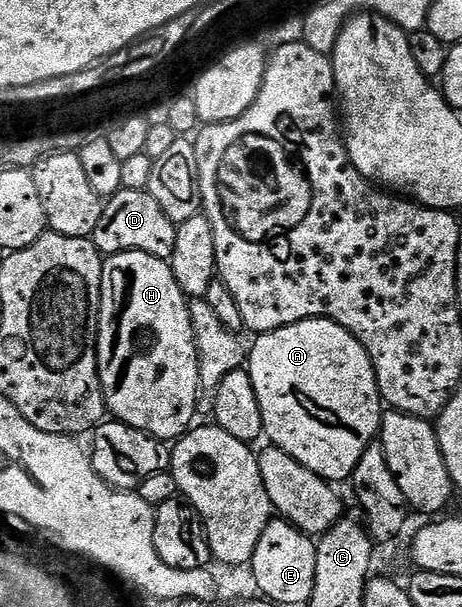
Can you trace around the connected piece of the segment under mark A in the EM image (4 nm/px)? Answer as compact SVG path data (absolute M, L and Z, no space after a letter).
M307 318L298 324L261 334L250 346L246 369L258 392L258 408L262 408L262 424L267 441L285 450L310 472L329 484L347 483L351 479L362 452L377 441L382 417L382 399L366 348L346 328L328 318Z

